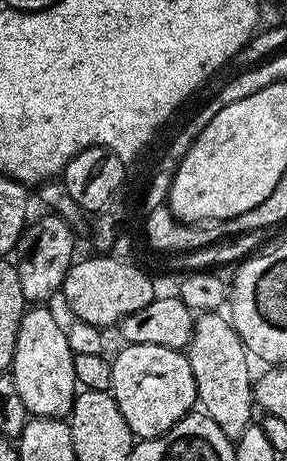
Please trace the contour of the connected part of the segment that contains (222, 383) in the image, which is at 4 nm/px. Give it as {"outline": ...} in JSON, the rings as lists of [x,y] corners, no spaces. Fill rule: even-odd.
{"outline":[[[220,311],[199,314],[192,323],[192,340],[186,346],[186,356],[194,375],[199,408],[218,423],[222,435],[240,437],[254,421],[254,381],[251,376],[248,378],[250,354],[231,320]]]}

